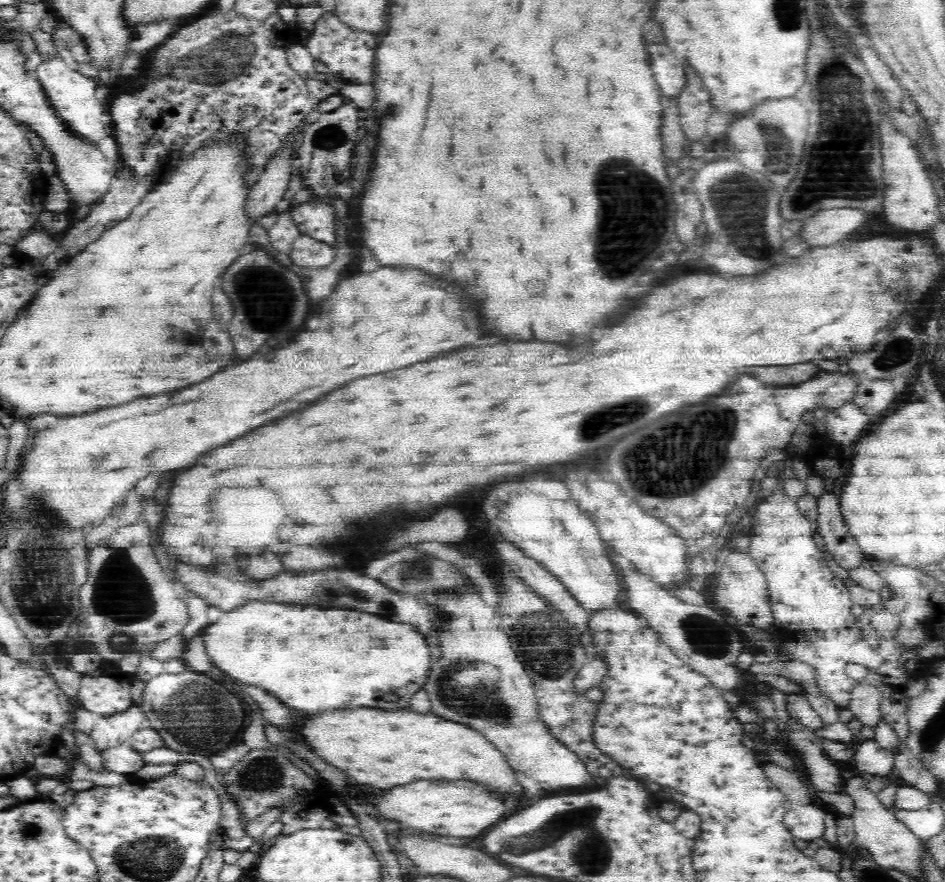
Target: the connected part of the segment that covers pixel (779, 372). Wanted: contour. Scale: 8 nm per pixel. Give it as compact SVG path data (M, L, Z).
M792 364L786 368L750 368L750 376L756 376L768 384L802 384L814 378L821 370L816 364Z

